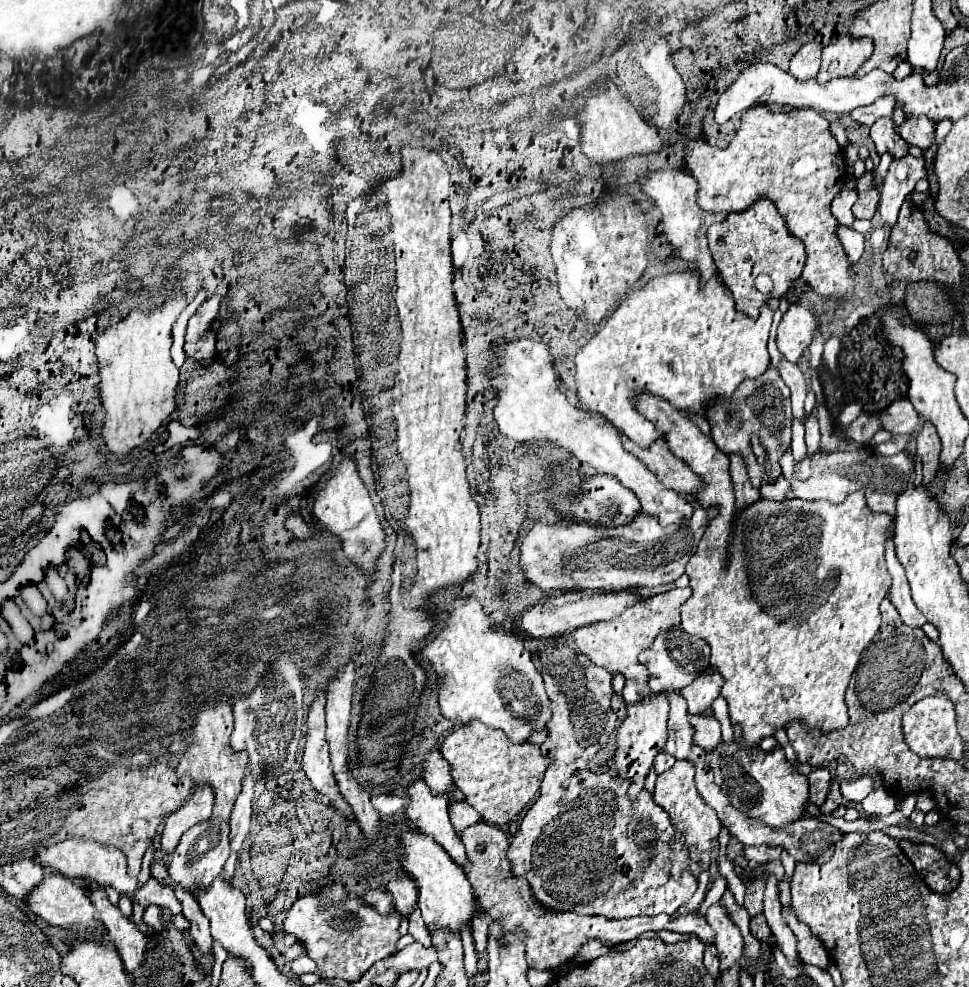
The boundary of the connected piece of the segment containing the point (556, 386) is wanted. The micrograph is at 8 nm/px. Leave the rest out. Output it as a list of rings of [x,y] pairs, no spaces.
[[[522,338],[510,346],[504,346],[502,354],[498,356],[498,372],[492,372],[490,380],[498,390],[494,418],[498,422],[500,434],[516,442],[552,442],[568,450],[580,462],[594,468],[598,474],[610,474],[618,478],[622,486],[636,494],[642,510],[650,516],[656,516],[662,526],[690,522],[694,506],[676,490],[664,488],[658,476],[622,446],[622,436],[618,434],[616,426],[612,426],[612,422],[602,414],[588,414],[584,410],[578,410],[568,400],[568,396],[562,392],[556,362],[546,344]]]

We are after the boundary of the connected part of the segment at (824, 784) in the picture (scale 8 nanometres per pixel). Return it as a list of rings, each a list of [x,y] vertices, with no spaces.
[[[818,768],[808,776],[810,782],[810,802],[820,806],[826,800],[828,788],[830,788],[830,772],[828,768]]]

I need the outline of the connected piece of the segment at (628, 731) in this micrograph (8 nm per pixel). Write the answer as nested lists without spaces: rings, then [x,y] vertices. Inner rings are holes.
[[[658,696],[654,702],[638,702],[636,706],[628,706],[628,716],[618,728],[616,736],[616,752],[614,752],[614,768],[618,772],[618,778],[630,780],[628,798],[636,802],[640,792],[644,790],[644,778],[648,776],[650,768],[654,766],[656,754],[664,748],[664,742],[668,738],[666,720],[668,720],[668,702],[666,698]]]

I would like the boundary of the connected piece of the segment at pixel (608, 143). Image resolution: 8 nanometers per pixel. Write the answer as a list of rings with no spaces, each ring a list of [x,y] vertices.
[[[602,92],[586,102],[582,124],[582,150],[592,162],[608,166],[634,154],[658,154],[662,152],[662,146],[664,140],[654,128],[644,122],[644,118],[634,110],[634,106],[630,106],[622,92]]]

